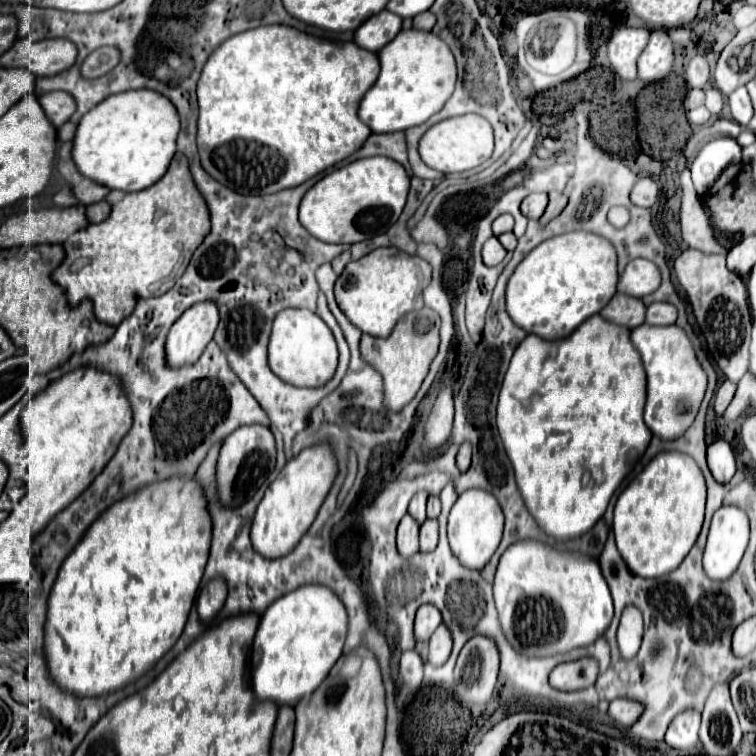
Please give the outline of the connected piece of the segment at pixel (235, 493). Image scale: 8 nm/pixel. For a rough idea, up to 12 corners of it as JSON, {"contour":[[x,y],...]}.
{"contour":[[242,426],[218,456],[222,506],[242,506],[276,464],[270,428]]}

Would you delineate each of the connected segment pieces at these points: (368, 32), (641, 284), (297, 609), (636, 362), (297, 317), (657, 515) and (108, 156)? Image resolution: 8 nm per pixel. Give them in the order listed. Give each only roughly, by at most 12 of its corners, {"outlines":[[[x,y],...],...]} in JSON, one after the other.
{"outlines":[[[382,10],[368,18],[354,42],[378,52],[400,32],[402,18]],[[644,258],[630,260],[618,292],[634,298],[660,286],[660,270]],[[306,584],[260,616],[256,698],[294,706],[342,654],[346,608]],[[598,314],[526,336],[496,424],[552,538],[646,448],[646,374]],[[280,310],[268,364],[294,386],[322,386],[336,340],[312,310]],[[656,454],[614,506],[630,572],[676,570],[700,534],[706,484]],[[152,90],[82,116],[72,162],[120,192],[158,182],[178,114]]]}

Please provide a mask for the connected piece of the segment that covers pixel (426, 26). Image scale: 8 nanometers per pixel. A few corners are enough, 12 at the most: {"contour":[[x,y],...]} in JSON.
{"contour":[[422,12],[414,18],[416,30],[430,32],[436,18],[432,12]]}

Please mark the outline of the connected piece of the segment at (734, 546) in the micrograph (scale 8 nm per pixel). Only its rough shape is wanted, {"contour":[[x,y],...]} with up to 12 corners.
{"contour":[[720,506],[704,548],[704,572],[730,578],[748,544],[748,516]]}

